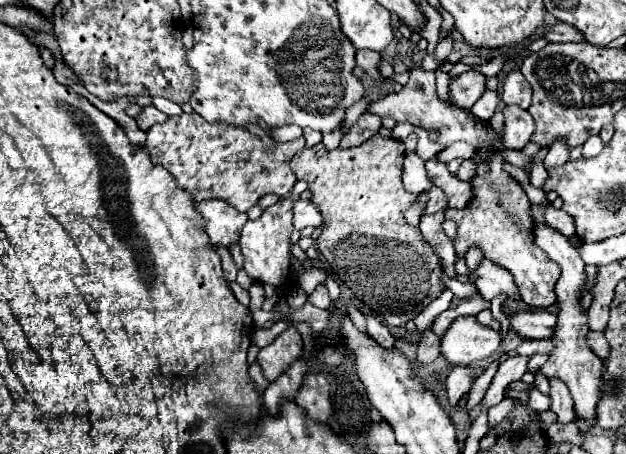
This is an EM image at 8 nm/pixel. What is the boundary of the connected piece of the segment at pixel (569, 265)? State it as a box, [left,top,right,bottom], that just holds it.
[535,224,603,424]

